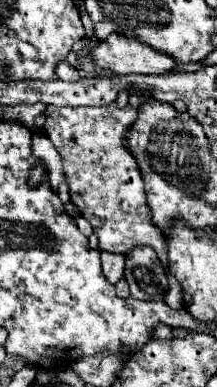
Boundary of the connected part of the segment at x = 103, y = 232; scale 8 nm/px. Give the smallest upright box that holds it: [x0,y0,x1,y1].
[45,102,181,310]

